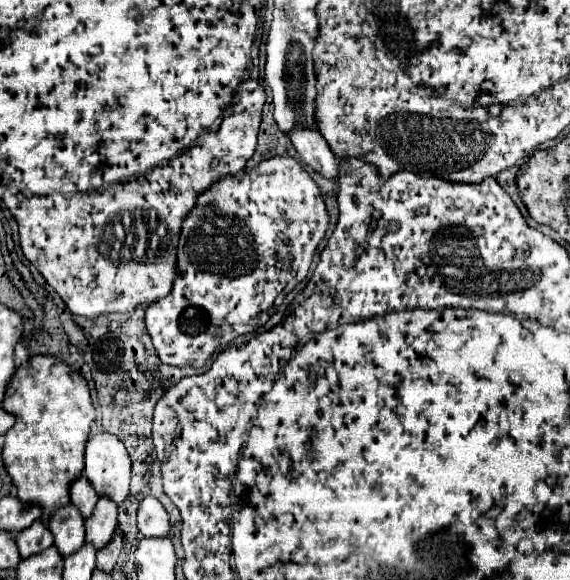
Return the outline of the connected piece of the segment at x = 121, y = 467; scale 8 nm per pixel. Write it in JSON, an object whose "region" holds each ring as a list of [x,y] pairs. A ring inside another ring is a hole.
{"region":[[[90,433],[86,441],[84,475],[98,495],[108,495],[118,505],[130,489],[130,455],[124,443],[112,433]]]}

